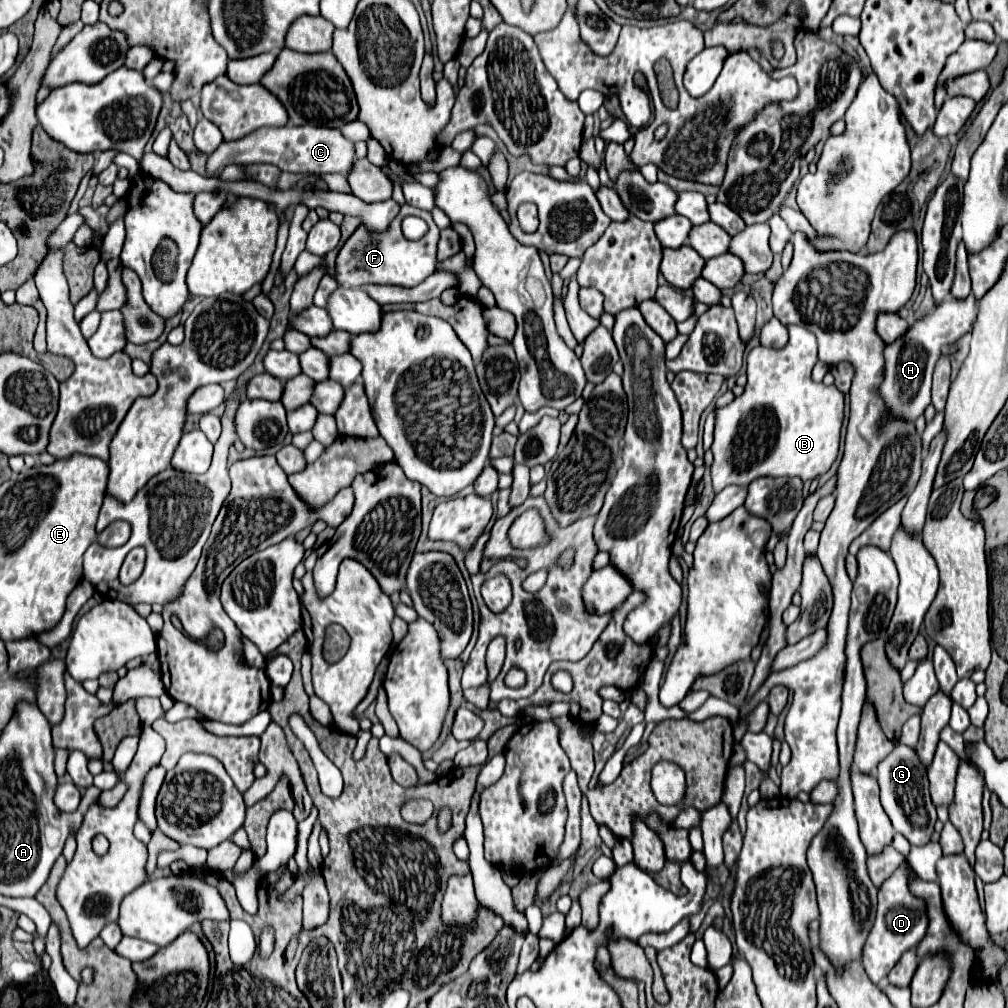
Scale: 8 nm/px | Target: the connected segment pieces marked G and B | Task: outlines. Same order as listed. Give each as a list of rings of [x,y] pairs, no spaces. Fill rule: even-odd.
[[[895,742],[895,748],[891,754],[879,762],[877,766],[877,780],[881,788],[881,804],[897,832],[901,832],[913,846],[923,846],[929,842],[933,834],[933,824],[937,820],[935,806],[929,796],[929,780],[927,780],[927,768],[917,758],[915,748]]]
[[[787,326],[787,330],[789,342],[783,350],[757,346],[749,352],[745,392],[725,408],[715,408],[715,442],[711,446],[711,452],[715,456],[715,462],[711,466],[715,492],[721,492],[731,484],[749,486],[755,478],[761,476],[799,476],[809,482],[825,474],[839,454],[845,396],[835,386],[815,384],[811,380],[811,370],[817,364],[817,342],[813,334],[809,334],[809,330],[801,326]]]

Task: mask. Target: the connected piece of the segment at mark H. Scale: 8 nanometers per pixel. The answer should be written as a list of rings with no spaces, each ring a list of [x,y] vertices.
[[[973,294],[963,300],[949,296],[931,314],[913,322],[903,338],[885,346],[885,382],[881,386],[881,394],[885,394],[885,402],[889,402],[889,410],[893,414],[917,420],[917,416],[925,412],[931,402],[931,380],[937,360],[947,346],[955,344],[963,334],[973,330],[977,310],[979,302]]]

